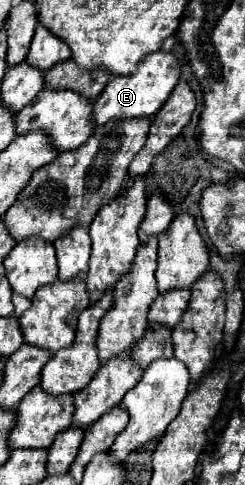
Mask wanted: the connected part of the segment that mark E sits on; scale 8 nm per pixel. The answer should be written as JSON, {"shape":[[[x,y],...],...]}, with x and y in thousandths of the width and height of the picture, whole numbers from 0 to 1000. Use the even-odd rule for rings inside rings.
{"shape":[[[641,103],[608,115],[592,115],[543,153],[461,157],[453,169],[429,177],[420,194],[380,214],[388,256],[420,260],[429,252],[445,252],[461,243],[576,243],[576,239],[641,235],[649,223],[690,202],[690,194],[706,190],[714,173],[731,169],[731,157],[739,157],[739,132],[706,107]]]}

